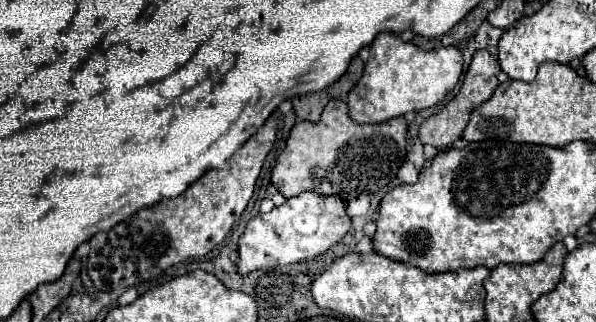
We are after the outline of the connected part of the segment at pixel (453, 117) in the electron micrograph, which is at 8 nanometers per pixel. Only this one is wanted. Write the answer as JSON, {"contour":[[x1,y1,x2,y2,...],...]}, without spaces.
{"contour":[[477,51,475,57,473,57,473,61,471,61,469,71,465,73,465,79,463,79,459,95,455,95,455,99,451,103,447,103,439,113,431,115,421,125,421,129,419,129,421,143,431,143,437,149,449,149,449,147,453,147,453,143,463,137,463,131,465,131,465,127,469,123,471,111,475,107,479,107,481,103,485,103,493,95,493,91,497,89,497,85,499,85,499,79,497,79,499,73,501,73,501,69,499,69,499,63,493,59,493,55,489,51]]}

